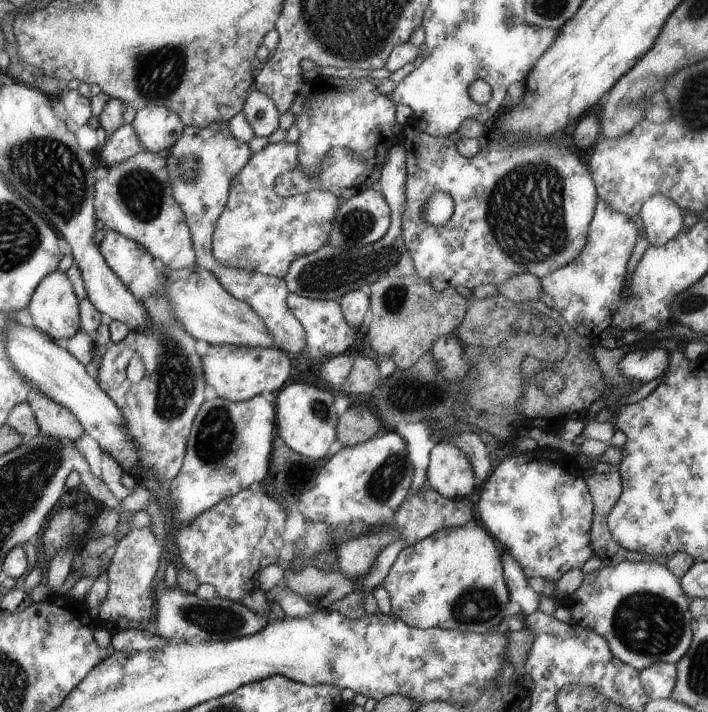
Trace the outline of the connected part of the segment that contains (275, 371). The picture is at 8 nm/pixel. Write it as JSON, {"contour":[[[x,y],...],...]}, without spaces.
{"contour":[[[230,344],[211,345],[206,356],[201,356],[202,370],[207,384],[214,388],[218,397],[233,402],[245,402],[261,392],[281,391],[290,378],[292,362],[288,354],[278,348],[257,348],[233,346]]]}

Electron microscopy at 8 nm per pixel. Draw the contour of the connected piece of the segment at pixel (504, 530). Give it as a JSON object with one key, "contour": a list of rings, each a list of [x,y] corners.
{"contour":[[[538,447],[530,453],[522,453],[520,456],[506,458],[496,468],[494,468],[490,477],[482,483],[480,494],[477,497],[476,506],[478,506],[479,522],[484,524],[484,528],[488,530],[496,538],[500,540],[500,544],[504,544],[504,548],[508,548],[510,556],[520,564],[527,578],[543,578],[549,582],[557,582],[568,570],[572,568],[583,568],[587,560],[593,557],[594,552],[590,548],[590,530],[593,520],[594,504],[588,492],[587,482],[584,472],[576,462],[576,458],[569,456],[558,449]]]}

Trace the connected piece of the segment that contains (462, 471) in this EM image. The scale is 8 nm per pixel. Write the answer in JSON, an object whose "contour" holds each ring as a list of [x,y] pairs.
{"contour":[[[440,442],[432,448],[426,484],[450,500],[471,498],[476,478],[467,454],[452,442]]]}

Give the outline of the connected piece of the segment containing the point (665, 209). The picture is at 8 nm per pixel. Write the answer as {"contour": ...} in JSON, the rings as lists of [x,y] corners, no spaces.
{"contour":[[[656,194],[640,208],[644,234],[650,245],[660,247],[671,242],[685,225],[684,211],[670,197]]]}

